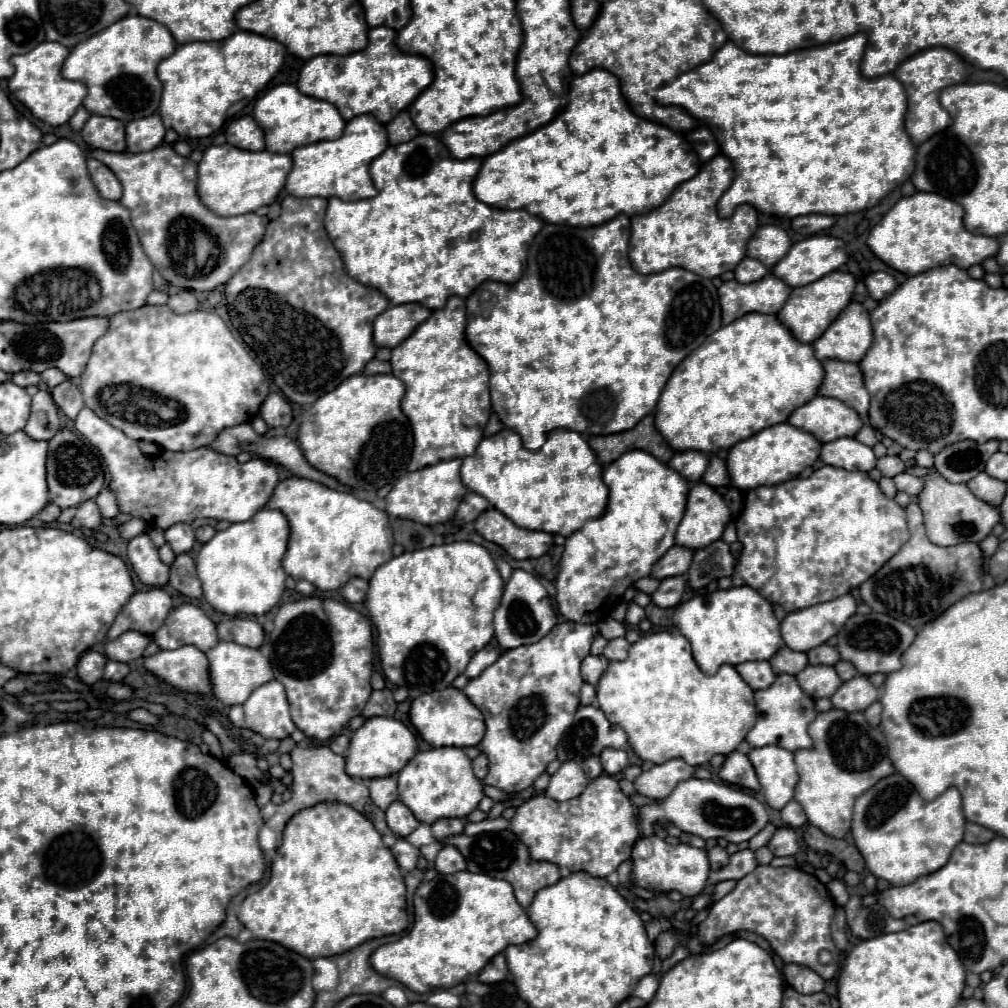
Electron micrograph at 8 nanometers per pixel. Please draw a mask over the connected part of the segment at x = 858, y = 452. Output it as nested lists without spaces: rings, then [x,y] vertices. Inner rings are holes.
[[[852,437],[824,443],[820,459],[826,465],[840,467],[846,471],[872,471],[876,467],[876,455],[872,447],[858,443]]]

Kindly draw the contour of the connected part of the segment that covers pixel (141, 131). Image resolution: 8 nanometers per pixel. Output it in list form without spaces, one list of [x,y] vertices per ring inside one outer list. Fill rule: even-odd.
[[[158,113],[136,119],[126,125],[126,145],[130,153],[144,153],[156,149],[164,141],[164,125]]]

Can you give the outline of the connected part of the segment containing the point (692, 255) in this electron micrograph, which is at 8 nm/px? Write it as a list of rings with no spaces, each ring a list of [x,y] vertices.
[[[718,153],[702,165],[700,173],[676,187],[670,199],[644,215],[632,217],[630,261],[638,273],[660,273],[670,267],[682,267],[706,279],[732,271],[746,255],[746,243],[758,227],[758,211],[754,207],[736,209],[732,217],[720,219],[716,203],[734,179],[732,161]]]

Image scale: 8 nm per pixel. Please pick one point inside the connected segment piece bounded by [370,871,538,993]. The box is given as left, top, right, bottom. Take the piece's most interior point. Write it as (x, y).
(461, 921)

